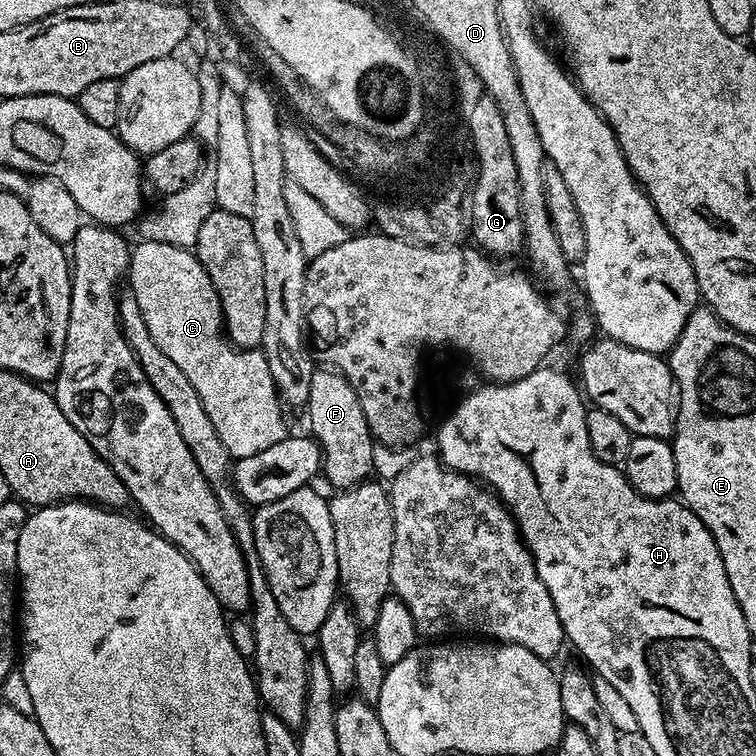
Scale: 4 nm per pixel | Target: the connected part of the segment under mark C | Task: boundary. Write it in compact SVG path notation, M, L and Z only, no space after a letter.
M141 239L139 243L131 249L126 280L132 283L130 290L142 310L142 318L146 318L146 330L198 390L198 398L202 398L222 446L241 460L283 440L290 428L284 425L285 409L276 393L274 378L270 378L264 353L241 350L226 339L220 299L195 251L153 240Z

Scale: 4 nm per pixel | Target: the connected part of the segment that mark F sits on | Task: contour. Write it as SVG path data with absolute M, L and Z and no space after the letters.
M320 366L313 371L307 412L307 431L320 446L323 479L328 479L336 490L353 488L355 484L365 483L374 472L374 437L366 422L366 414L362 414L362 404L358 402L356 391L344 373L328 366Z

